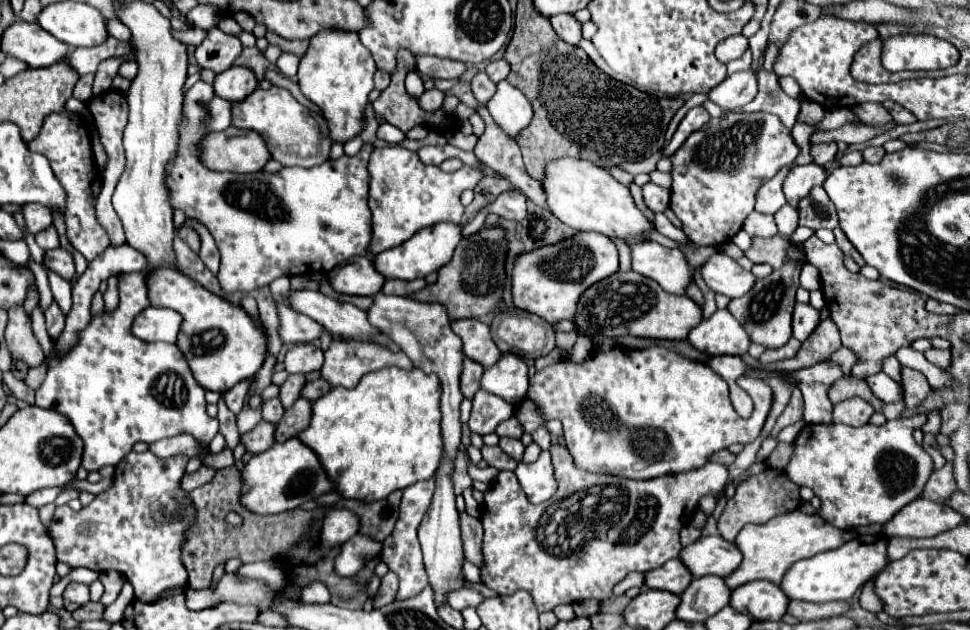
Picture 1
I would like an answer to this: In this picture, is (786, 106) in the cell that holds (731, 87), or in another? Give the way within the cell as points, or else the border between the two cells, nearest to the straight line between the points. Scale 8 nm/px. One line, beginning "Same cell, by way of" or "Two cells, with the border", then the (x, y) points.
Two cells, with the border (741, 110), (745, 105), (748, 105), (757, 96), (757, 72)

